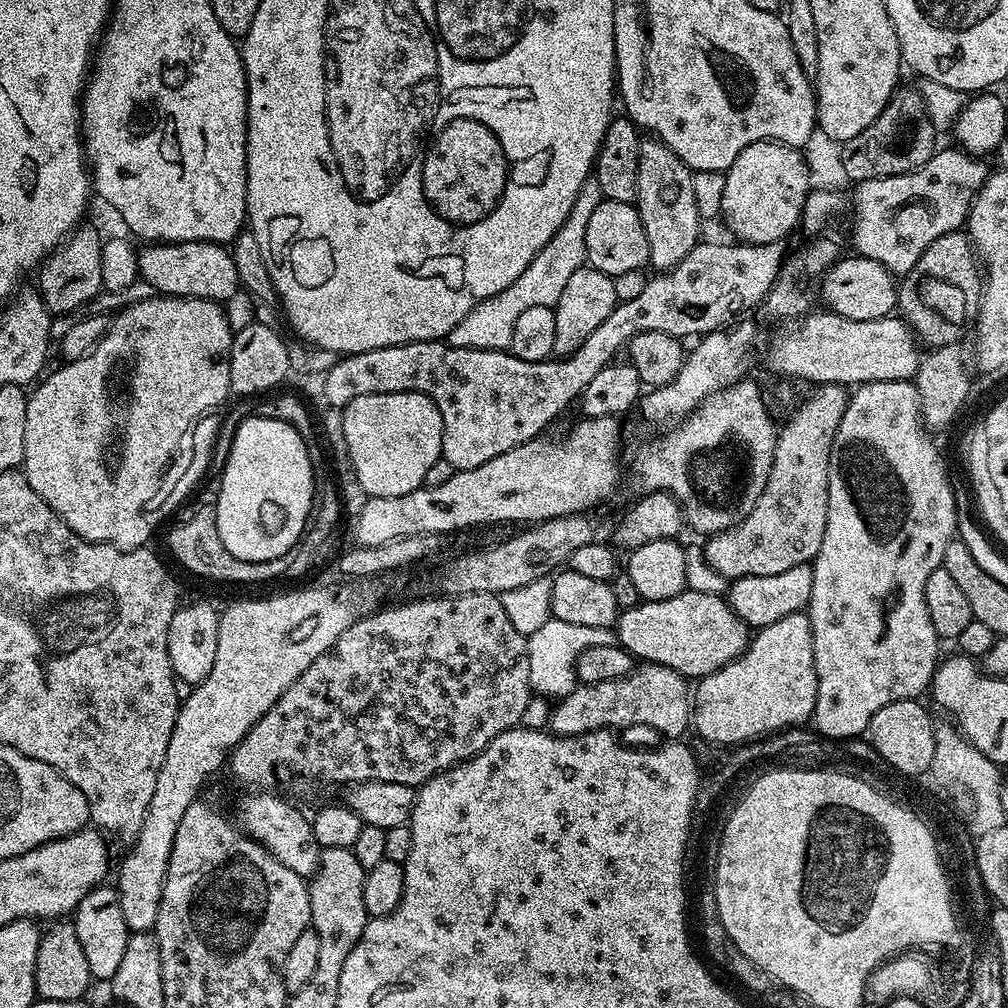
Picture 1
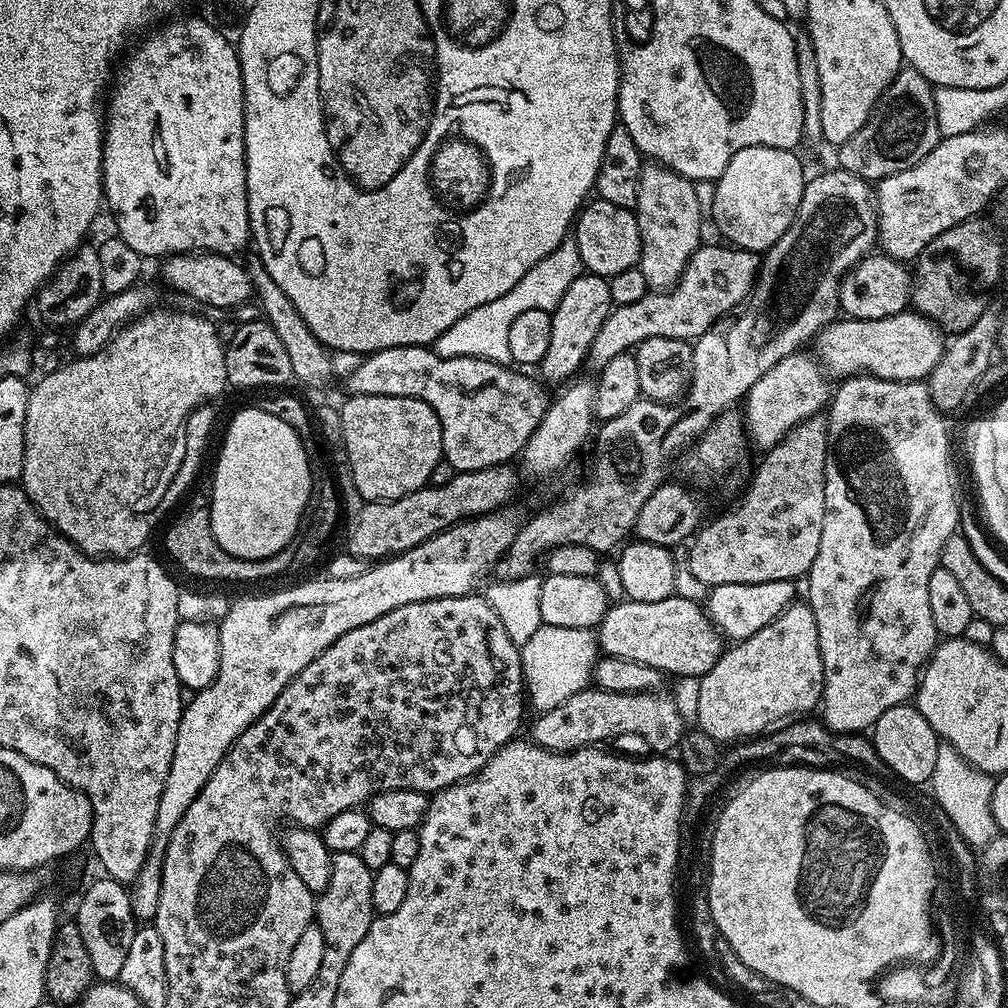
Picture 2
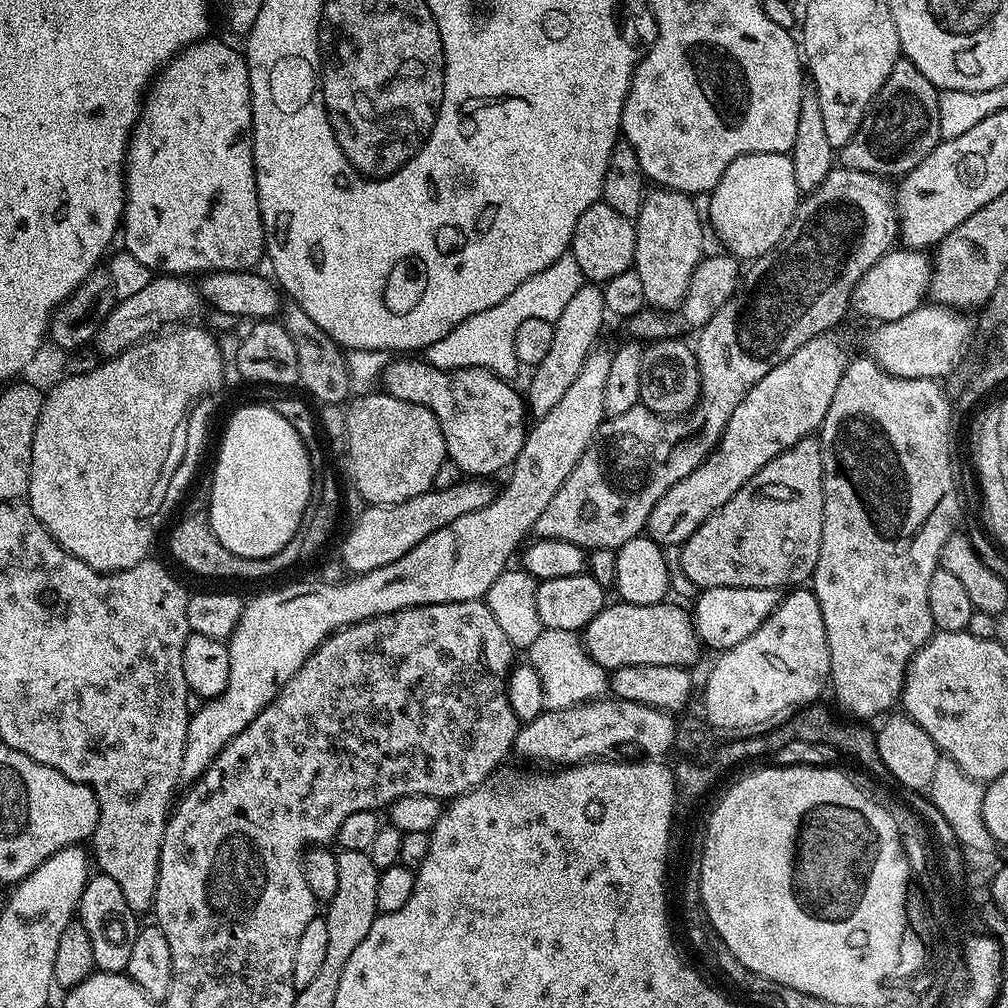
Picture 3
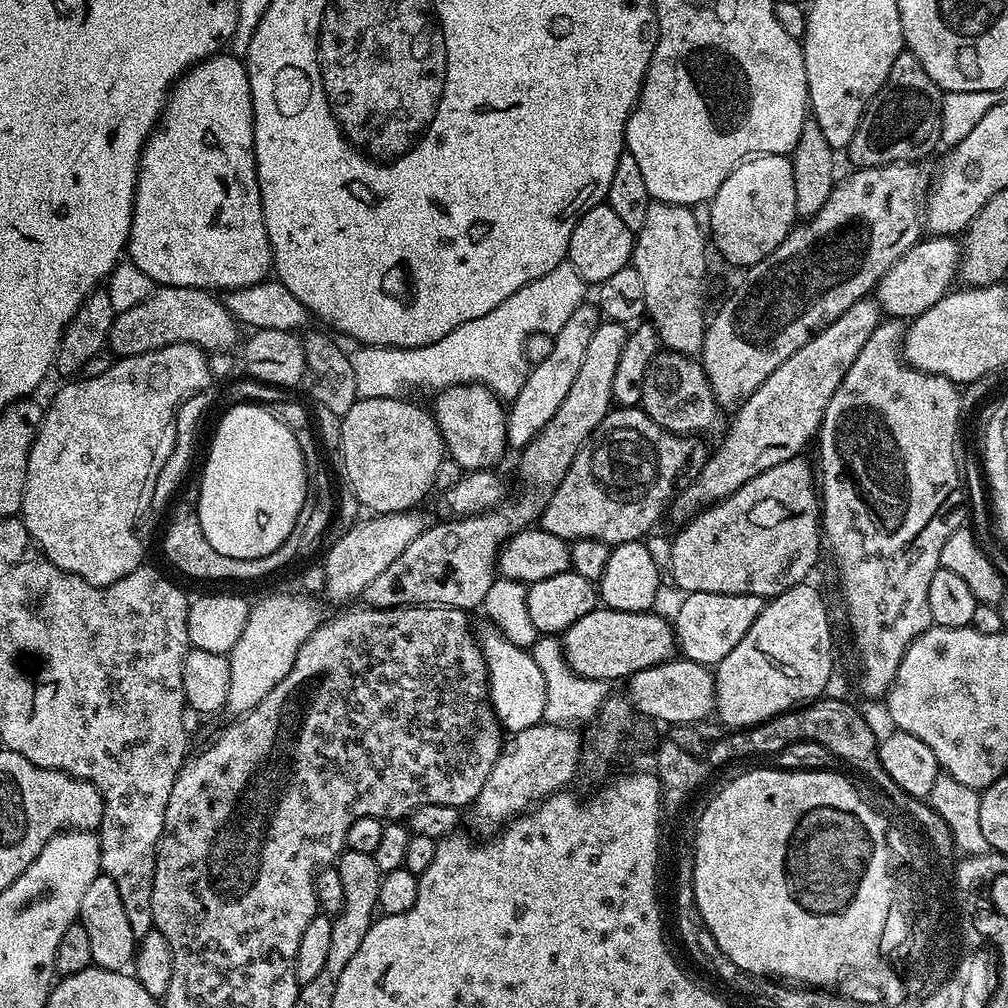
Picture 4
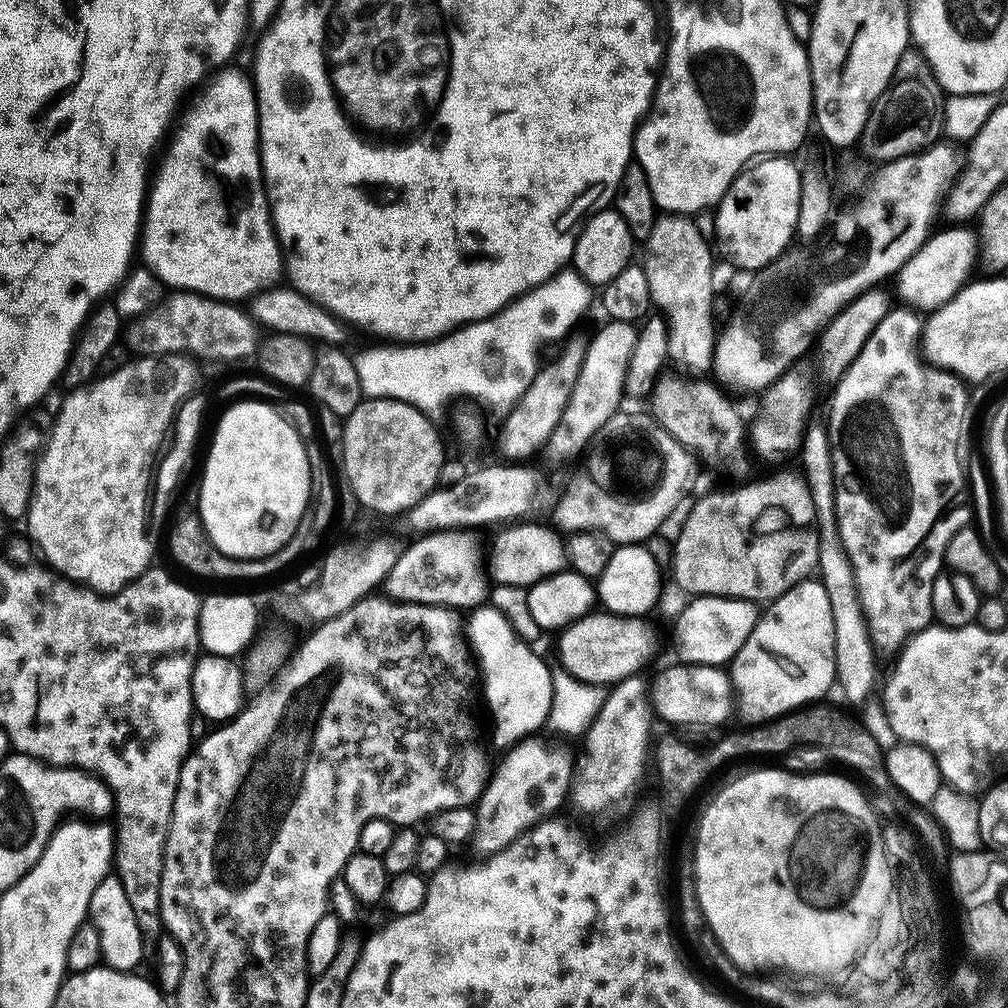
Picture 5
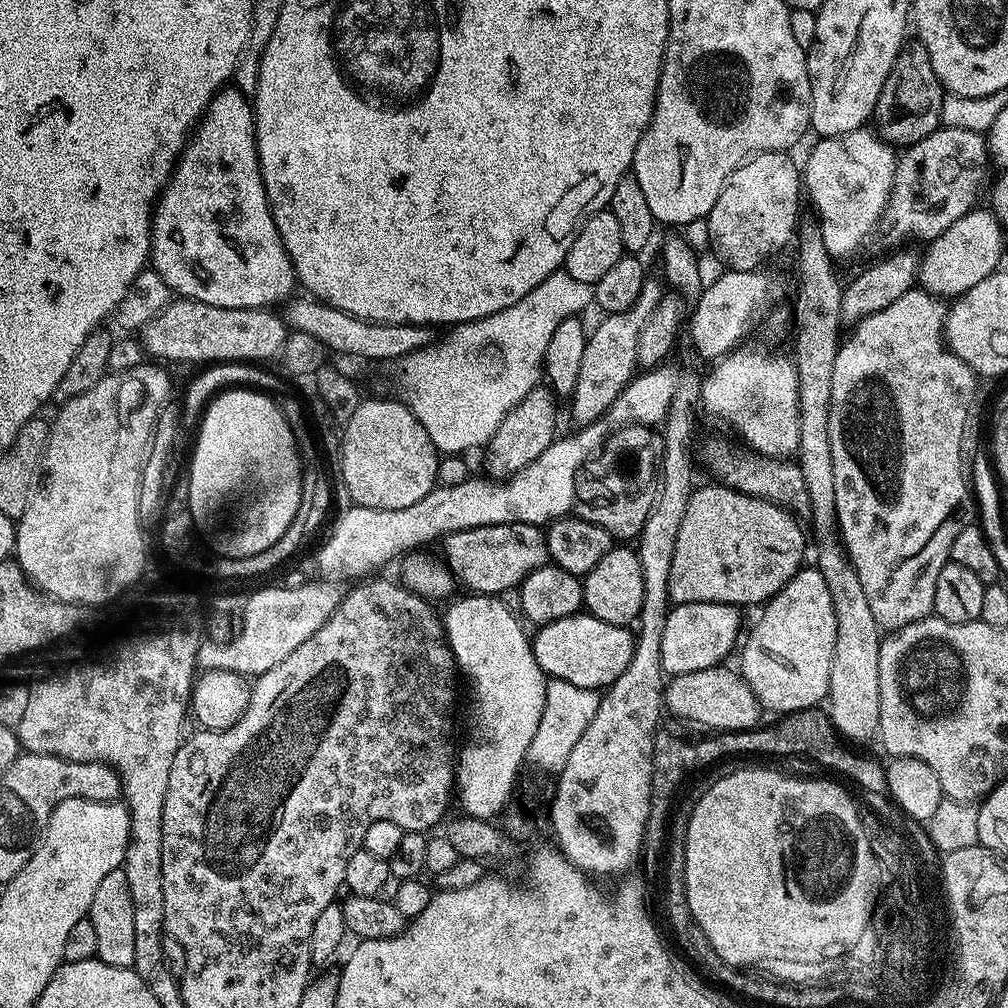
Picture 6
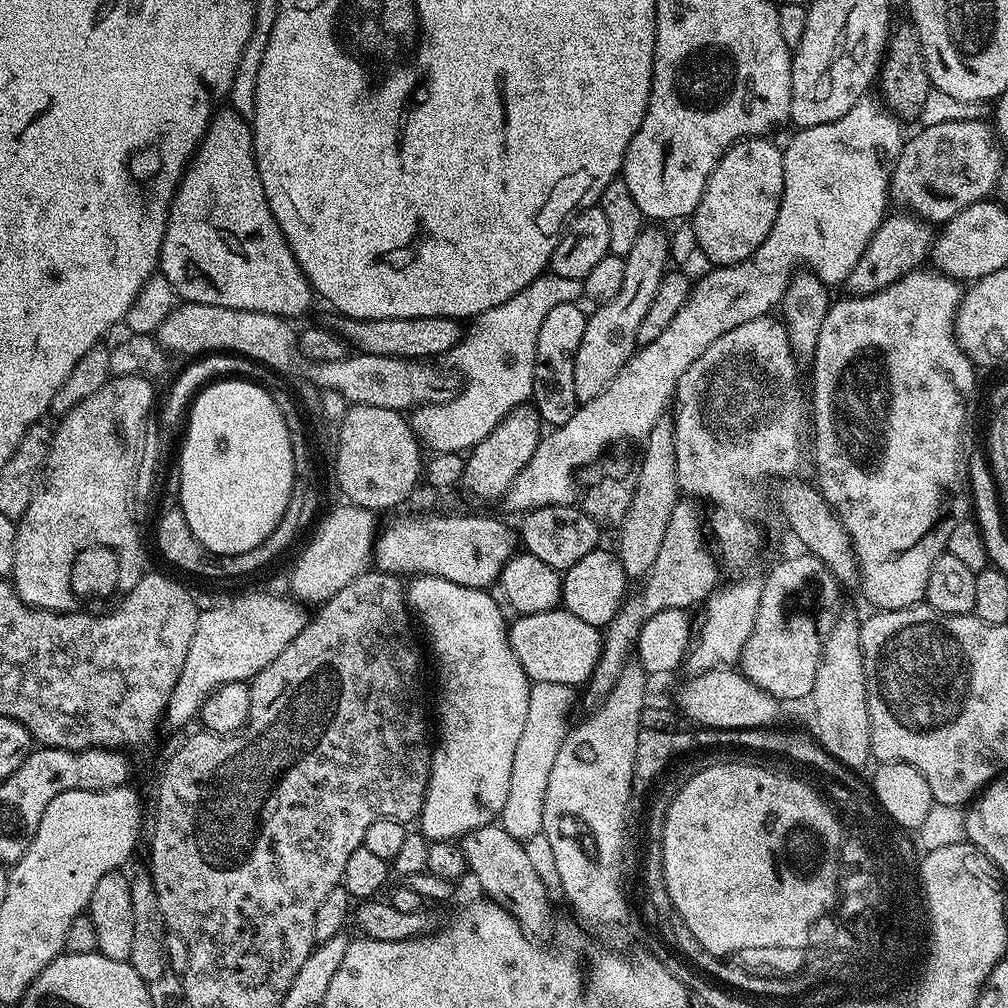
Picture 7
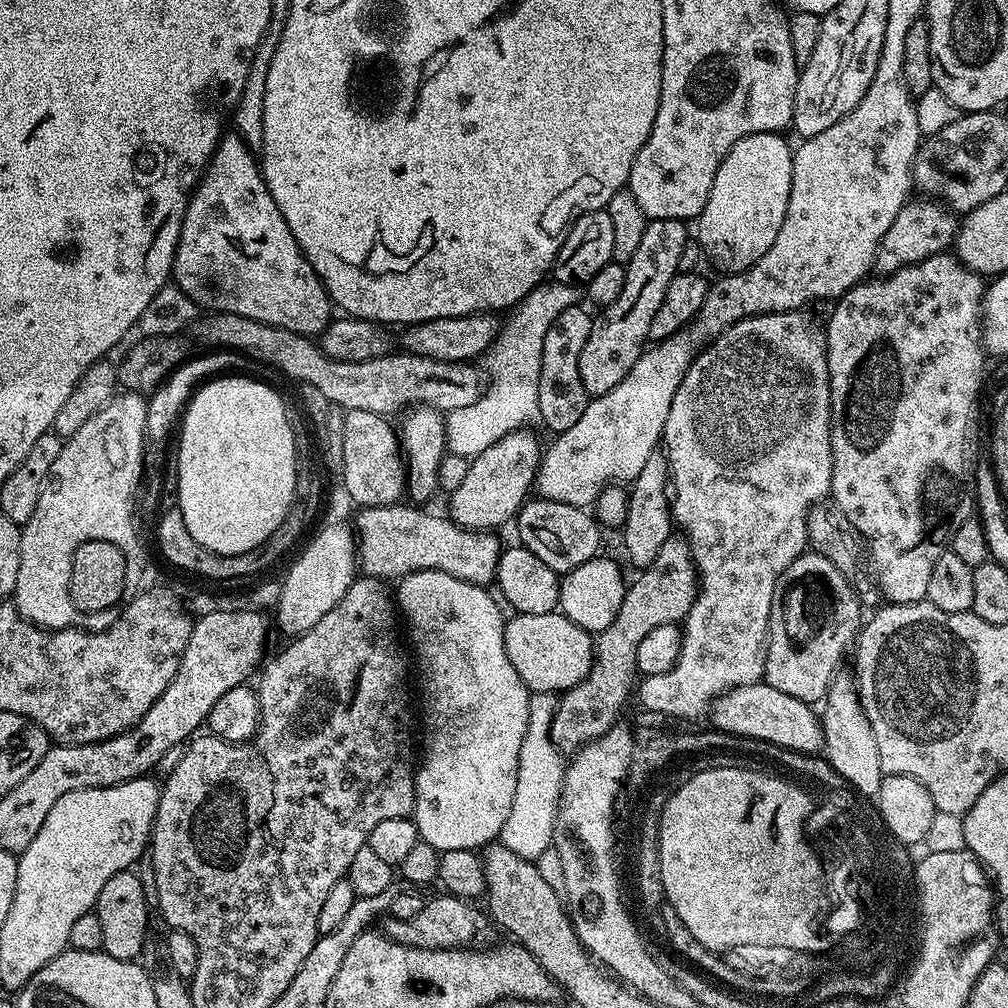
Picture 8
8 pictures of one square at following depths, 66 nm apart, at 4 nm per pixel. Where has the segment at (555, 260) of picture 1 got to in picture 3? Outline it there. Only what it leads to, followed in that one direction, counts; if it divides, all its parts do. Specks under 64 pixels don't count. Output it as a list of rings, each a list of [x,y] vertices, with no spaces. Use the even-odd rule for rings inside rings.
[[[571,254],[559,256],[546,270],[526,278],[514,294],[502,298],[498,306],[490,306],[490,310],[482,310],[482,314],[474,314],[466,318],[446,338],[438,338],[438,342],[426,349],[426,359],[435,368],[485,368],[501,378],[512,378],[518,363],[515,356],[515,331],[528,318],[542,318],[555,322],[562,310],[566,310],[566,302],[574,298],[574,294],[586,283],[582,270]]]

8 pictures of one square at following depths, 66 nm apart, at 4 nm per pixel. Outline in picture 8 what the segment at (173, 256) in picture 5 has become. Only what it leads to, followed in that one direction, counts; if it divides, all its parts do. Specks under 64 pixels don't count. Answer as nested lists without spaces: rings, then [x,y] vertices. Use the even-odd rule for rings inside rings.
[[[221,135],[199,184],[188,197],[188,209],[172,263],[175,283],[197,305],[204,307],[205,304],[208,307],[205,309],[238,314],[275,328],[285,328],[299,336],[319,337],[330,323],[334,305],[324,284],[302,254],[294,234],[290,234],[290,226],[286,226],[286,218],[282,218],[266,186],[257,157],[252,157],[253,149],[243,136],[228,135]]]

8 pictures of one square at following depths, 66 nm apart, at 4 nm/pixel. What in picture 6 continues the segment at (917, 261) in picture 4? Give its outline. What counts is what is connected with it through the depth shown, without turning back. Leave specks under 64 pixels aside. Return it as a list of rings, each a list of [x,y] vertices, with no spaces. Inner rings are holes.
[[[987,207],[965,211],[960,219],[927,245],[928,253],[918,264],[919,287],[937,298],[963,296],[1001,267],[1000,239],[1000,224]]]

